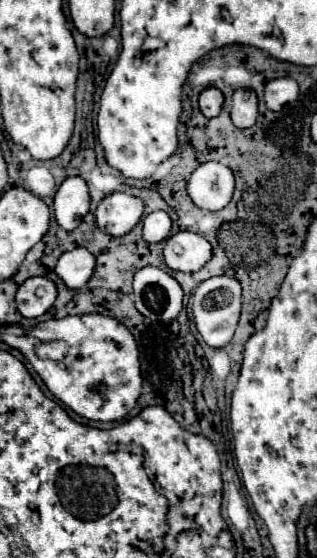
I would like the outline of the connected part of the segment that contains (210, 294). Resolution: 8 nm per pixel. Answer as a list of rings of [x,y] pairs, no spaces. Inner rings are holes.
[[[212,276],[196,288],[194,302],[192,302],[194,322],[208,346],[222,348],[232,340],[232,334],[240,318],[240,306],[242,306],[242,286],[232,276]]]

